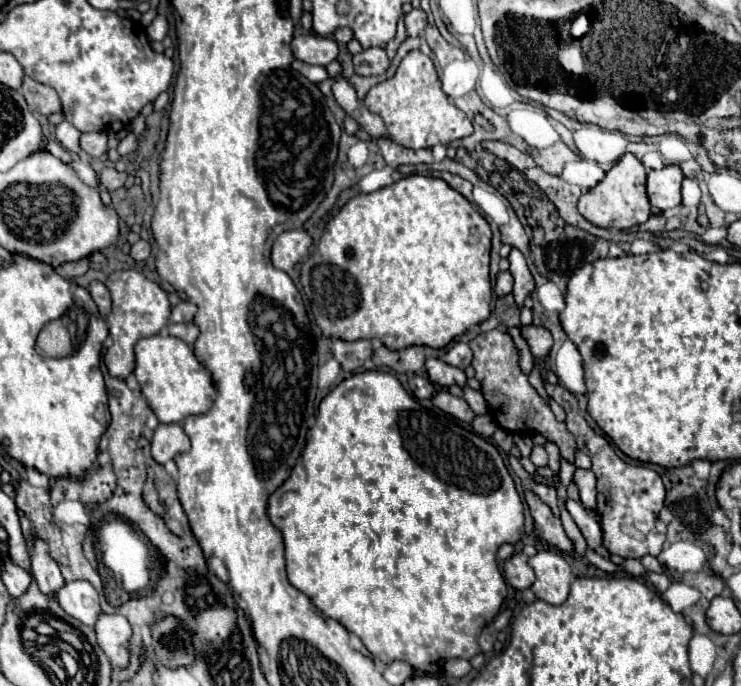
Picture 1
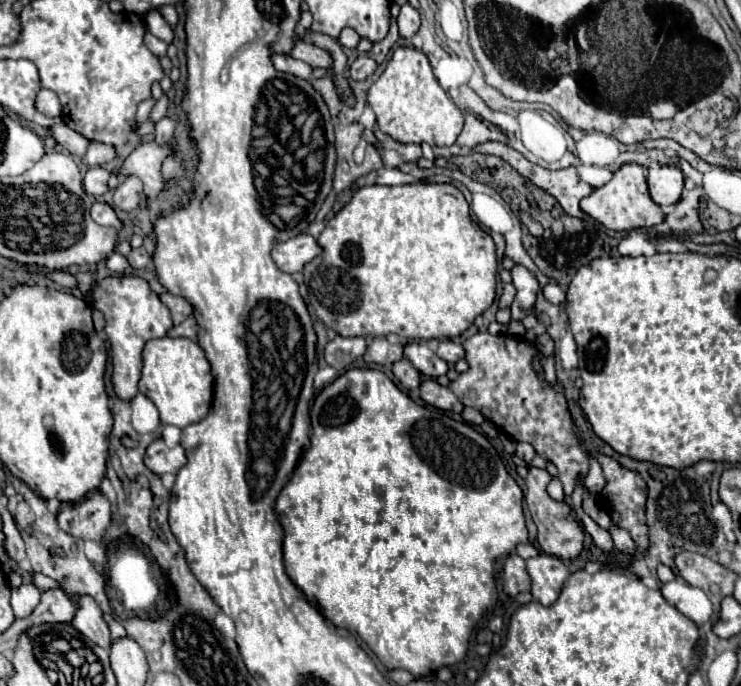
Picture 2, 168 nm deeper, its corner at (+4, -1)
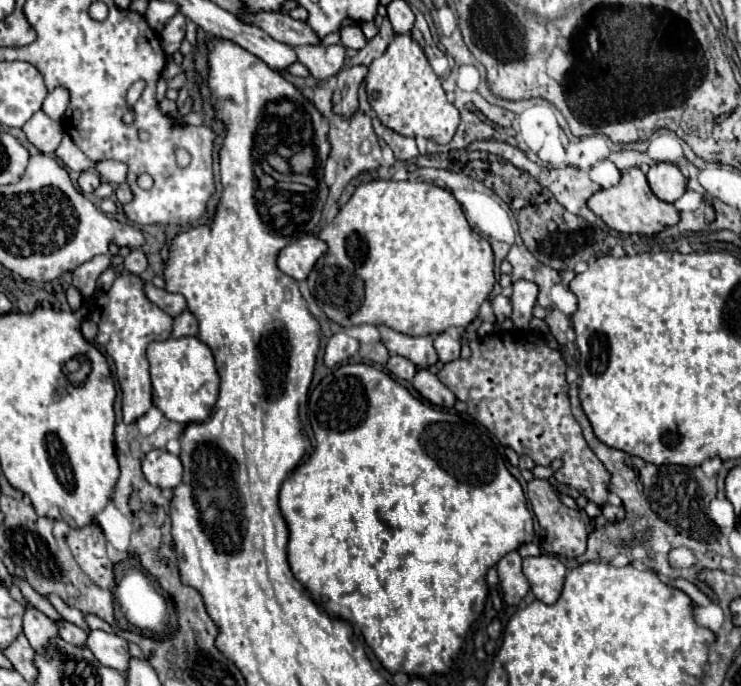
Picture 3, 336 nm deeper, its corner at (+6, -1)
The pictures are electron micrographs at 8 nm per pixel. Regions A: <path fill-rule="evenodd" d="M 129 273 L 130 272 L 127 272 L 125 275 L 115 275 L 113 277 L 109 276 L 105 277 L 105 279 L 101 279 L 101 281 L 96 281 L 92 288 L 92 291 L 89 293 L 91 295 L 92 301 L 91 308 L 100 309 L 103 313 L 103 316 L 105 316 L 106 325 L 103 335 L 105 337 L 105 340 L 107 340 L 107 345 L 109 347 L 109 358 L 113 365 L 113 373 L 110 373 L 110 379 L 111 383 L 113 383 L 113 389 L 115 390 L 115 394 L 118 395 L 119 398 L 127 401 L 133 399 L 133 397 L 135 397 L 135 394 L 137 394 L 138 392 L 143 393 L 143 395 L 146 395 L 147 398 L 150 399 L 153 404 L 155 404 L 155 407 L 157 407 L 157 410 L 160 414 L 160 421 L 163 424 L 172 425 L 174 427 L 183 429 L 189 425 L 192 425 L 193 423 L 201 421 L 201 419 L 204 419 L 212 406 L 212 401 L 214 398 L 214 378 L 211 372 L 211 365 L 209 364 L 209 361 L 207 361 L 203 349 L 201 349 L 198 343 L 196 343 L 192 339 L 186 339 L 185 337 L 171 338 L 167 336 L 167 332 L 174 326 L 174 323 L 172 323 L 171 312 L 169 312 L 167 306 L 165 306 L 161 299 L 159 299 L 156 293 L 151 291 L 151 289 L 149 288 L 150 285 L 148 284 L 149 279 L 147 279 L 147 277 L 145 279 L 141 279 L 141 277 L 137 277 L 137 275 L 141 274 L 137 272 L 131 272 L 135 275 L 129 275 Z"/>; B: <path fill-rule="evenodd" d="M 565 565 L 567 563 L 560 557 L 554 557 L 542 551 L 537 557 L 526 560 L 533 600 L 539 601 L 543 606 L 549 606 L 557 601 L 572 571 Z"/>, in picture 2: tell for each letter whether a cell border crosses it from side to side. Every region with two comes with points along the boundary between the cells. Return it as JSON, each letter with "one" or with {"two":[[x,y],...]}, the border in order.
{"A":{"two":[[166,336],[151,338],[142,347],[140,376],[137,381],[138,391]]},"B":"one"}

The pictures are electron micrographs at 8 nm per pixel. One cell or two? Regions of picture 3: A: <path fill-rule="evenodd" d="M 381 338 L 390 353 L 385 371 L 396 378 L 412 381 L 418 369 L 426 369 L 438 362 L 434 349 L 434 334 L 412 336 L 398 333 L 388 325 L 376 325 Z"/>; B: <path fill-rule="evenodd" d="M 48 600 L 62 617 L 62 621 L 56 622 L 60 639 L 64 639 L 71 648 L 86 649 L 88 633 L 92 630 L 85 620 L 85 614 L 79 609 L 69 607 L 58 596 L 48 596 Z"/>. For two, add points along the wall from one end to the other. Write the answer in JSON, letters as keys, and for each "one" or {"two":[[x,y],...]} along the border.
{"A":{"two":[[390,354],[406,356],[418,368]]},"B":{"two":[[62,620],[68,620],[76,624],[87,633]]}}

